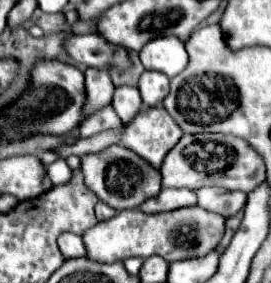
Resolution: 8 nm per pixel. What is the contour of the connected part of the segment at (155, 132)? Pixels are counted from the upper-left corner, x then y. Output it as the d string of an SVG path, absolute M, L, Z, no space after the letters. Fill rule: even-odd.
M141 107L137 117L127 125L121 145L141 155L155 169L161 167L165 155L177 145L183 131L163 107Z

